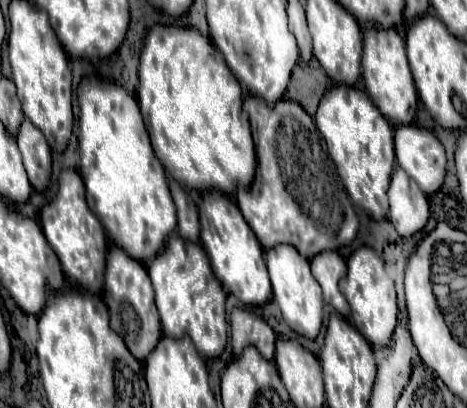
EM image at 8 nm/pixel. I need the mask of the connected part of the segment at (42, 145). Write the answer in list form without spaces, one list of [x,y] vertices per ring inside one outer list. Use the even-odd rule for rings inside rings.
[[[24,118],[16,138],[18,138],[18,148],[22,152],[24,168],[28,172],[30,184],[40,192],[46,190],[50,182],[50,146],[44,134],[40,134],[40,130],[36,130],[36,126],[32,126],[32,122]]]

